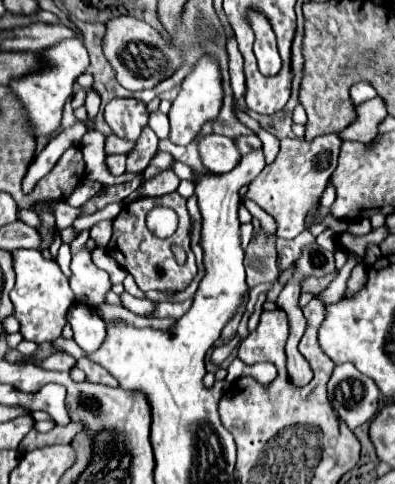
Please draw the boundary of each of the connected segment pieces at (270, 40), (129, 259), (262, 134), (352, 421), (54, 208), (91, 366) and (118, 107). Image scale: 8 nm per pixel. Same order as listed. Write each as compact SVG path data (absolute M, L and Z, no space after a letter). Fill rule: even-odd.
M249 10L247 18L249 18L249 24L251 24L255 34L253 51L257 56L257 62L259 62L259 70L265 76L273 76L281 68L281 58L279 58L275 33L261 12Z
M177 192L165 194L165 196L157 196L157 198L139 198L135 202L129 202L127 206L123 206L123 210L119 212L119 216L113 220L113 238L107 246L107 252L135 278L137 286L147 292L147 290L163 290L163 288L171 288L171 290L185 290L191 280L197 274L197 266L195 266L195 256L189 248L189 236L191 236L191 218L185 206L185 198L179 196ZM155 206L169 206L177 212L179 216L179 230L171 236L171 238L157 238L153 236L147 226L145 226L145 216L151 208ZM171 246L181 246L187 252L187 262L183 266L179 266L175 262L173 250Z
M255 128L255 132L257 132L257 136L259 136L259 138L261 138L261 142L263 142L265 160L267 160L267 164L271 164L271 162L275 160L277 152L279 152L279 138L277 138L277 136L273 136L271 132L261 130L261 128Z
M349 362L335 366L327 390L331 406L351 430L369 422L379 410L377 384Z
M59 200L59 202L49 202L49 210L51 210L51 214L55 216L55 226L57 226L59 230L71 226L73 220L81 214L79 208L73 208L73 206L69 206L67 202L63 202L63 200Z
M81 358L81 360L77 360L77 366L87 374L87 380L89 380L89 382L105 384L105 386L111 386L111 388L117 388L117 386L119 386L117 380L115 380L105 368L101 368L99 364L95 364L95 362L89 360L89 358Z
M115 98L105 106L105 120L113 134L135 142L149 120L145 104L135 98Z

